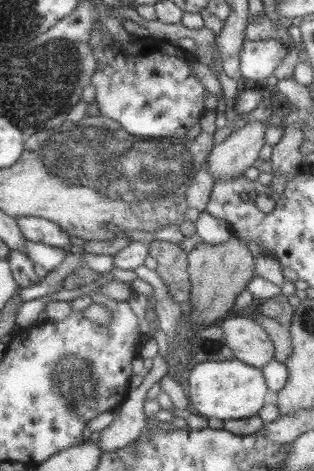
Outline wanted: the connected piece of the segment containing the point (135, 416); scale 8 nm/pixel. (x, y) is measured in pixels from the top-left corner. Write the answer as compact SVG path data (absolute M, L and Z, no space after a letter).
M157 354L152 358L152 366L141 377L142 382L134 388L128 388L124 400L120 403L119 414L109 425L100 431L97 443L101 453L125 448L141 435L147 417L143 414L143 402L146 391L160 376L165 376L166 362Z

